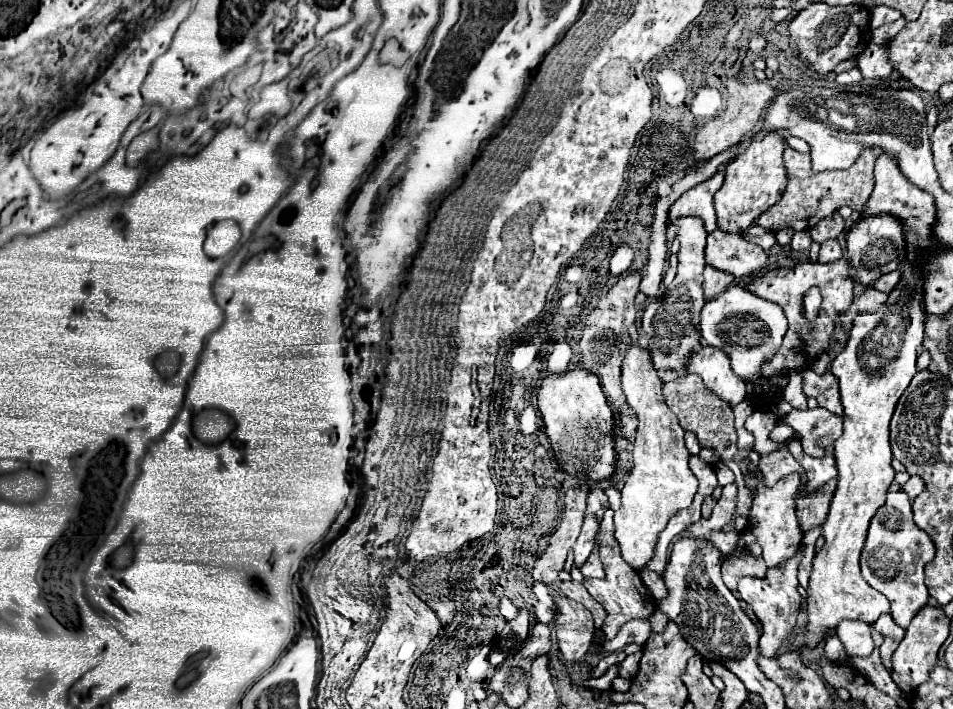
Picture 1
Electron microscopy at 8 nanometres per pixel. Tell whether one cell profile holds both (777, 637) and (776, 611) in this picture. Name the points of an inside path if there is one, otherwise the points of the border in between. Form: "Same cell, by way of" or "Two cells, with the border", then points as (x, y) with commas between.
Same cell, by way of (777, 623)

